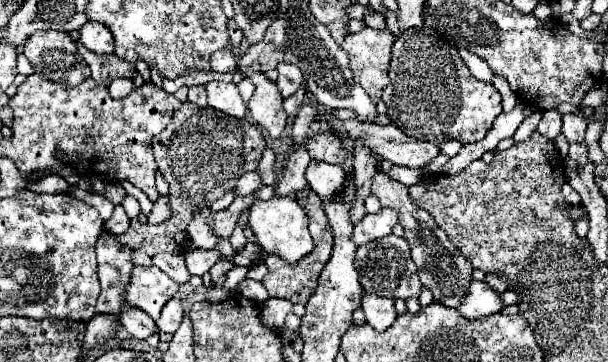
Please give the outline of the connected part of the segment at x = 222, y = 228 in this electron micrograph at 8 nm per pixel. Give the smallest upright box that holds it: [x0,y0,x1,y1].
[213,194,255,240]

